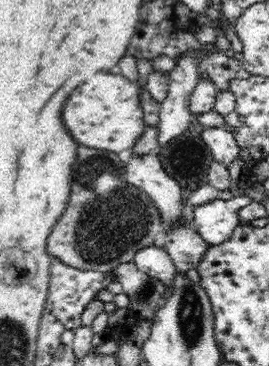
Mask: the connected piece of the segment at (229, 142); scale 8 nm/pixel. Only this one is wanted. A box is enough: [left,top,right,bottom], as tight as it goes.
[201,127,241,166]

